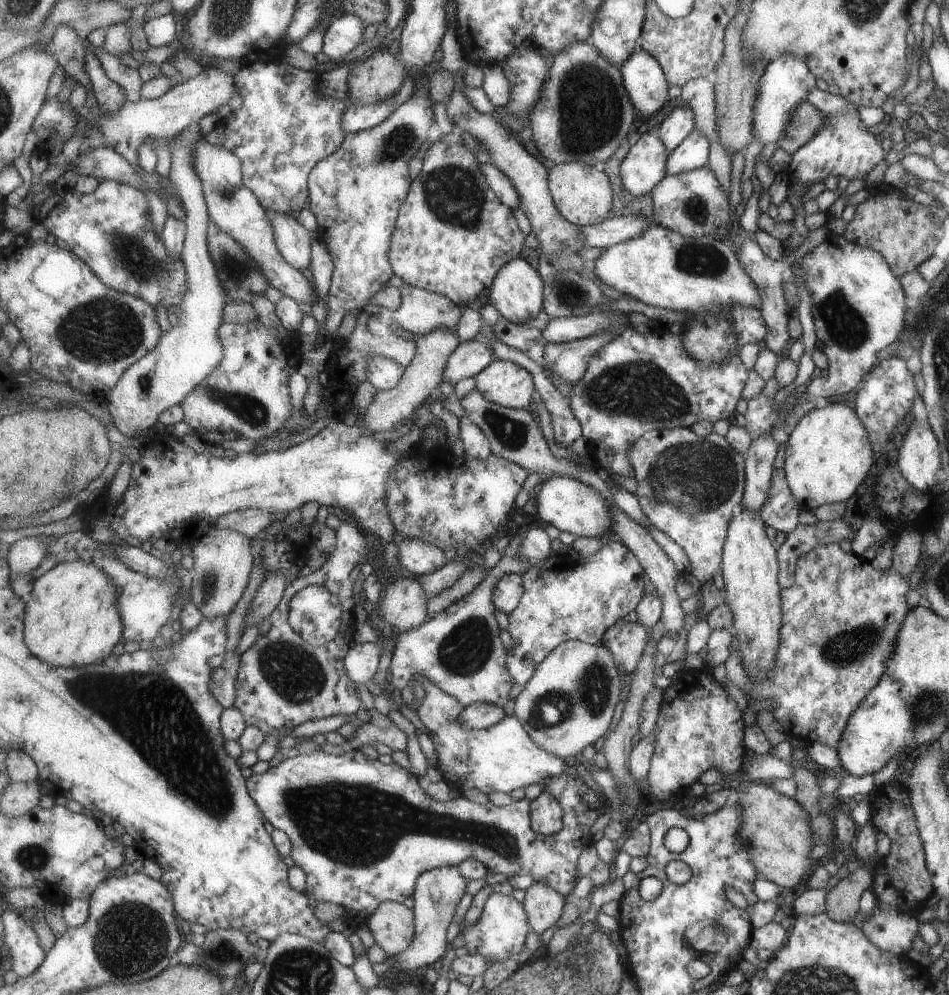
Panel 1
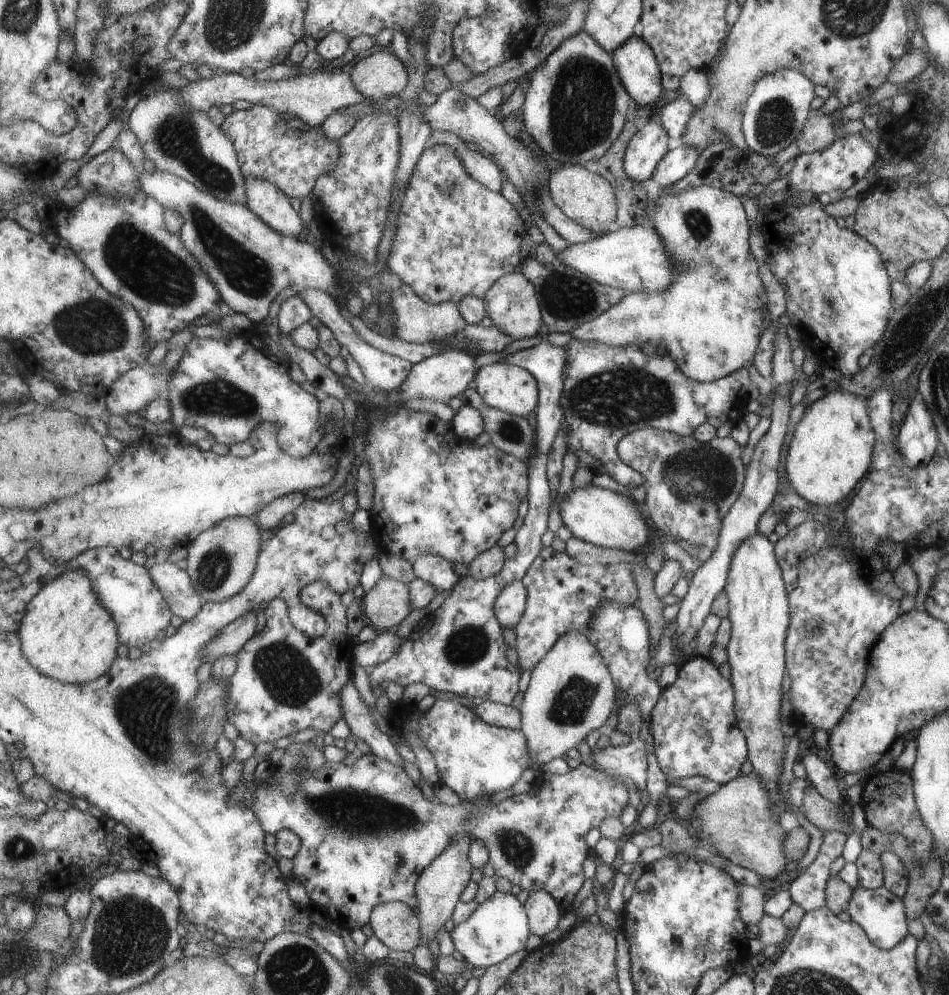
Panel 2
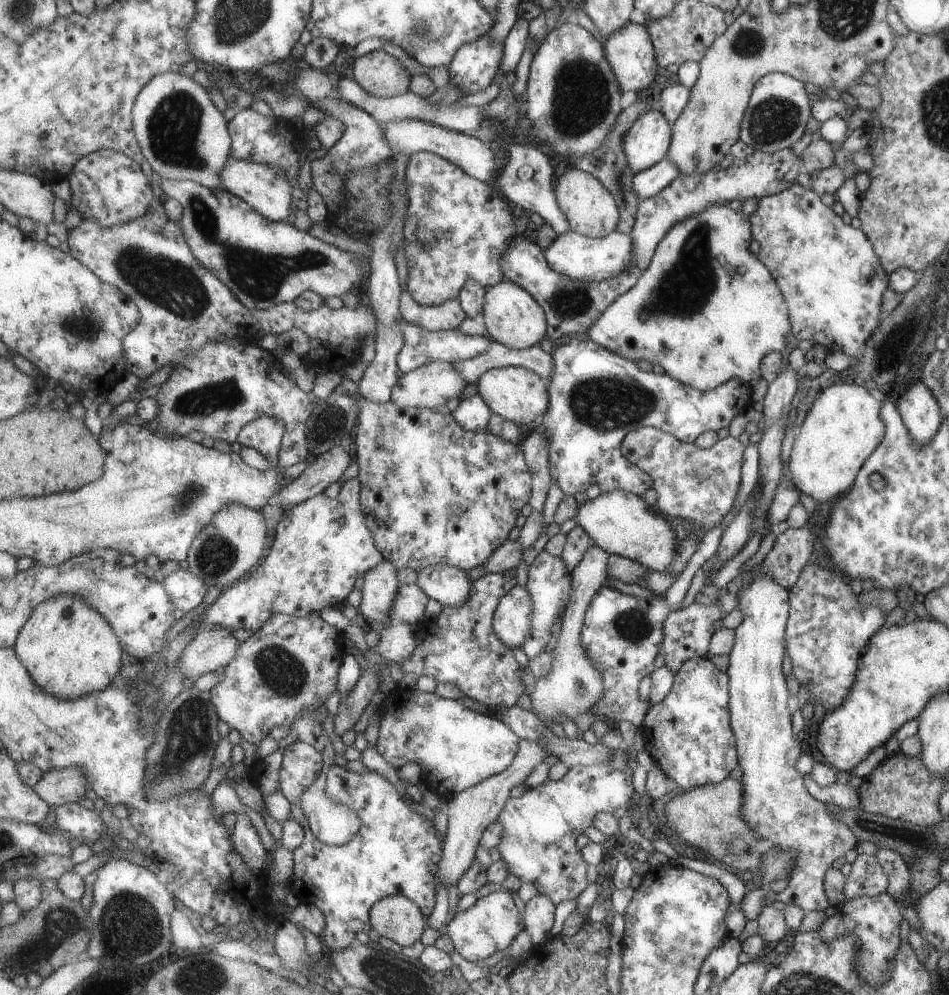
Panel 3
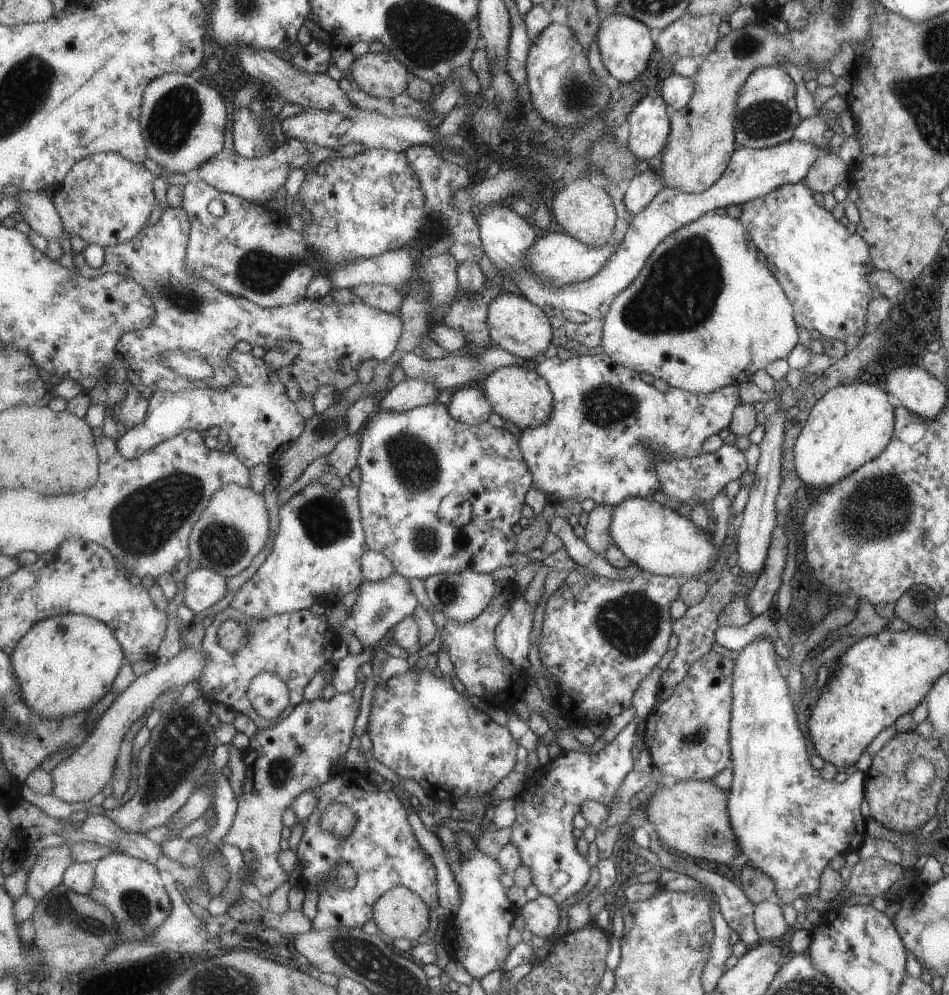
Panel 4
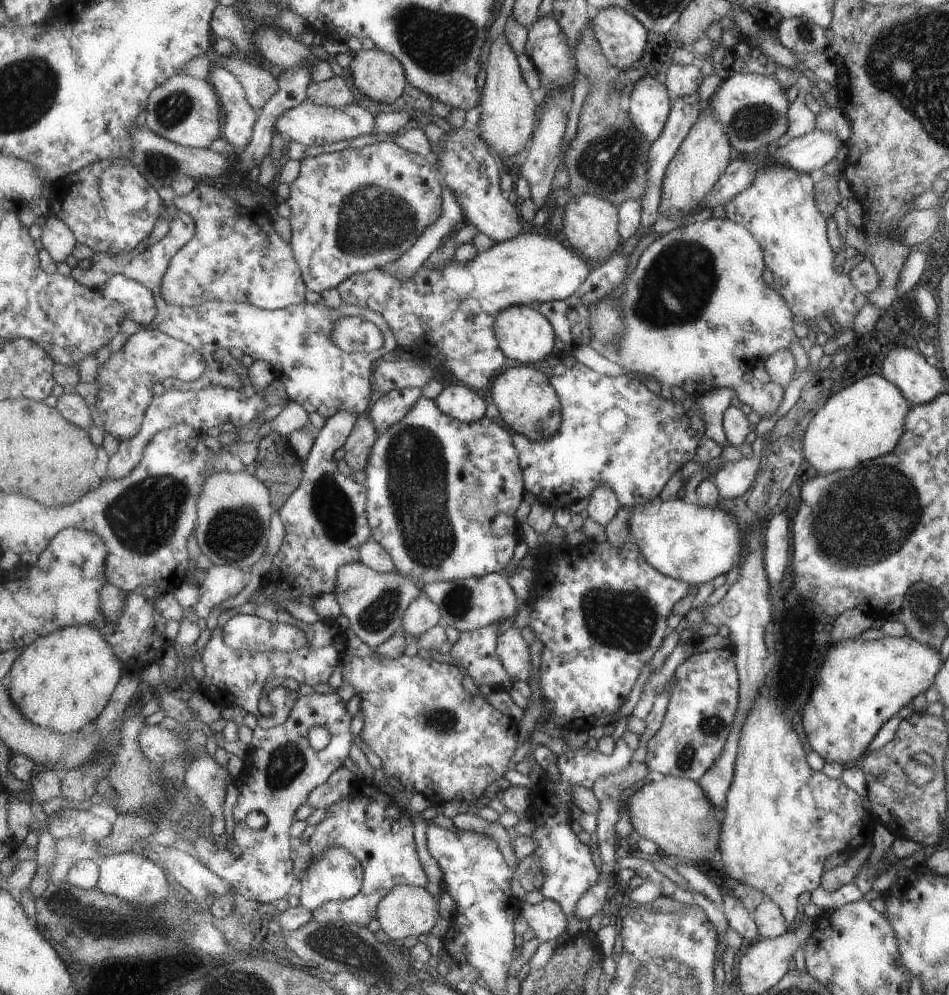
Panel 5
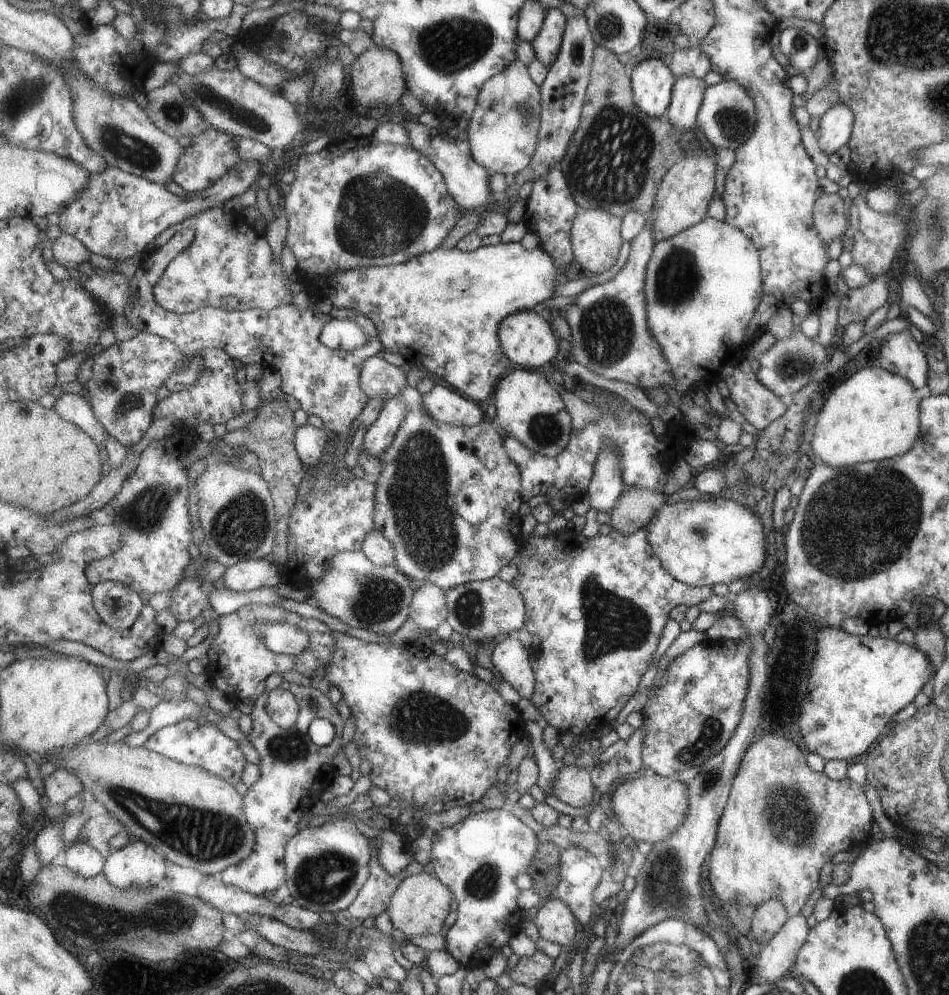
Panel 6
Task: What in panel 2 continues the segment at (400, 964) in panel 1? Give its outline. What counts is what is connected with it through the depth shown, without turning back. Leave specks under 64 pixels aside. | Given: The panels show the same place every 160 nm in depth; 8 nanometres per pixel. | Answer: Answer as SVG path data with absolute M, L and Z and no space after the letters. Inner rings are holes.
M457 833L452 843L432 862L431 866L421 873L420 880L416 884L418 898L418 914L420 916L421 934L423 944L427 940L435 938L443 924L453 916L455 906L461 901L461 894L465 892L473 876L473 863L470 860L472 846L471 834Z

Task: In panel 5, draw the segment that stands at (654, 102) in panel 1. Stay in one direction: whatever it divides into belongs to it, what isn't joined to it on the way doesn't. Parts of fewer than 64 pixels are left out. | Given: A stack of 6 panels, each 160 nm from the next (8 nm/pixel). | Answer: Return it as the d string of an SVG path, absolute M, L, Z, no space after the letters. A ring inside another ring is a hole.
M625 8L594 11L595 33L611 66L629 70L645 52L649 32L640 20Z

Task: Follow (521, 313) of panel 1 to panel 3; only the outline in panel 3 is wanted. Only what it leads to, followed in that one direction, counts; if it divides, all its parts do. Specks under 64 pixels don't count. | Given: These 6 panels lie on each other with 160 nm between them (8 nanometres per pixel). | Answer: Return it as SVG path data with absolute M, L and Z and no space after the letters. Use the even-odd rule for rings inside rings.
M500 282L489 288L486 294L482 321L486 334L510 349L528 349L539 344L547 344L548 318L545 309L536 298L517 283Z

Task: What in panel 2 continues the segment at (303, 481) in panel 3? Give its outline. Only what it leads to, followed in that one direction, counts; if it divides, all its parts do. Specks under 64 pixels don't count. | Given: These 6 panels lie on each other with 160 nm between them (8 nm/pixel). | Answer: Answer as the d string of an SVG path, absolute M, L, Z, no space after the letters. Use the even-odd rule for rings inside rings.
M295 491L288 495L276 498L269 506L260 510L255 520L262 528L262 531L268 528L277 528L283 525L282 520L287 514L294 513L303 501L305 500L305 493L303 491Z

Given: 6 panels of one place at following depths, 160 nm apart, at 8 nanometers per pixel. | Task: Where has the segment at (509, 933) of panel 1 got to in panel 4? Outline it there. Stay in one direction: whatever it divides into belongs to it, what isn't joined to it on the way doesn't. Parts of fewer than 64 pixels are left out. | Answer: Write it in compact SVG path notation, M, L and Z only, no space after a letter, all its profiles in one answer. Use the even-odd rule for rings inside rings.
M457 841L455 844L455 848L447 850L446 856L461 886L463 902L456 914L453 930L449 930L447 938L451 940L449 948L455 959L471 976L482 979L493 970L502 970L509 956L509 932L517 916L517 909L498 878L500 874L507 872L497 862L496 856L487 856L481 850L465 856L459 852Z

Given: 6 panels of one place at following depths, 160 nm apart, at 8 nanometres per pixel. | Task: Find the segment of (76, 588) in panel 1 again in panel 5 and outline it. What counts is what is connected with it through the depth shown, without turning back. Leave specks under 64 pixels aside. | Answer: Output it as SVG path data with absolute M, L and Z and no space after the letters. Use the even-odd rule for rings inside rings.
M75 624L41 636L23 650L13 664L8 692L25 717L34 724L56 732L73 734L84 730L86 725L96 721L105 711L126 671L127 667L99 628L93 624Z

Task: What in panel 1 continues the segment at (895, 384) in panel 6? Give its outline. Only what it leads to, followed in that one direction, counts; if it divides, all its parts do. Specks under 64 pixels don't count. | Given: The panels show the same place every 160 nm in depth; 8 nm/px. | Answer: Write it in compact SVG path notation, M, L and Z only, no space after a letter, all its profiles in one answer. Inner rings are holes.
M820 402L811 405L810 409L797 421L797 424L788 432L788 438L786 441L786 447L784 450L784 477L790 490L790 493L793 495L795 502L798 504L800 510L812 511L818 506L824 505L825 503L843 503L845 500L855 492L855 488L859 487L859 484L862 484L861 480L867 476L867 466L871 466L871 442L869 440L869 434L866 430L864 423L860 421L860 418L857 414L853 414L851 408L847 408L845 404L833 404L827 402Z

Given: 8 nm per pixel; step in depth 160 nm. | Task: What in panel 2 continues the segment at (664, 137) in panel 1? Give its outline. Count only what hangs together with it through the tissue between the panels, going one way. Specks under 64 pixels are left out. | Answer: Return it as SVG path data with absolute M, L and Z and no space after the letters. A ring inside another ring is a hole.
M681 94L680 97L664 105L658 119L669 133L669 136L677 140L677 138L683 136L688 122L691 120L695 111L696 106L693 102Z

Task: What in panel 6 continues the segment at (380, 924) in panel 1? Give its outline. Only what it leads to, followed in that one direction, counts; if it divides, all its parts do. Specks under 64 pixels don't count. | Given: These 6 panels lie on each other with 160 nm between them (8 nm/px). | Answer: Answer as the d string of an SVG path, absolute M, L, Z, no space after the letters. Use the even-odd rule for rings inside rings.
M421 873L406 878L400 884L386 912L394 928L402 931L407 939L412 936L434 935L443 931L445 925L452 920L451 902L453 899L453 892L449 890L449 886L443 884L433 874Z

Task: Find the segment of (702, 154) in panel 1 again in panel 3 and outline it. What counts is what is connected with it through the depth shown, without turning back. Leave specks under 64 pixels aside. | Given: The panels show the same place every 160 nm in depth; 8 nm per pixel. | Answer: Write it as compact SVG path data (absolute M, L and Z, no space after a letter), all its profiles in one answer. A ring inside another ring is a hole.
M667 156L647 170L637 172L633 179L633 190L641 200L650 199L667 188L682 172Z

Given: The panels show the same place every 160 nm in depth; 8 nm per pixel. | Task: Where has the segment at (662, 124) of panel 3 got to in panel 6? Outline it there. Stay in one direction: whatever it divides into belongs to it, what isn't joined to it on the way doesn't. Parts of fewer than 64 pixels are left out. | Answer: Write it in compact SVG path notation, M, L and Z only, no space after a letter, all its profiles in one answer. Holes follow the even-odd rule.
M649 58L641 62L633 74L635 106L649 114L649 118L667 115L676 83L675 74L663 60Z

